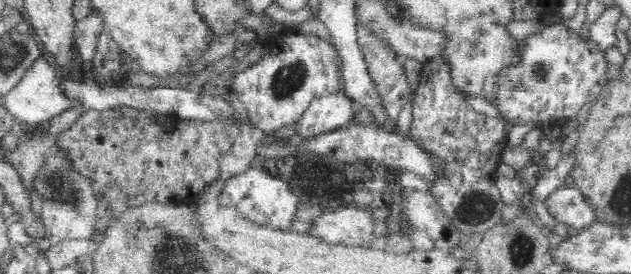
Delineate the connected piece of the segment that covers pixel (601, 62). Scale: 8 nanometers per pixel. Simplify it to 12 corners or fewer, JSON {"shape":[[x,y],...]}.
{"shape":[[566,20],[514,41],[489,102],[512,125],[575,120],[611,66]]}

